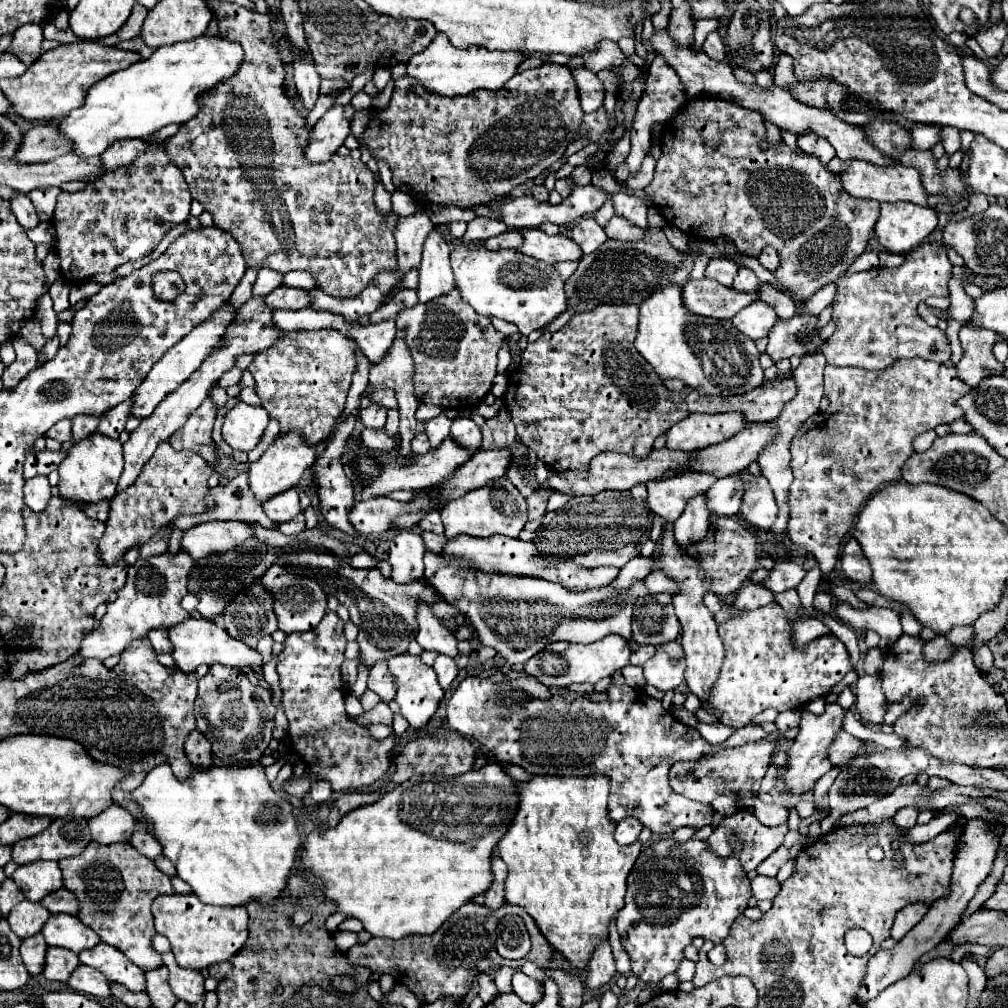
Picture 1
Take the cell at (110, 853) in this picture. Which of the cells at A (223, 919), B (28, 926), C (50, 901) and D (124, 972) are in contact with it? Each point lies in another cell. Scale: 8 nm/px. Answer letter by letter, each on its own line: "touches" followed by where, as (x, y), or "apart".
A: touches (151, 910)
B: apart
C: touches (76, 898)
D: touches (124, 954)

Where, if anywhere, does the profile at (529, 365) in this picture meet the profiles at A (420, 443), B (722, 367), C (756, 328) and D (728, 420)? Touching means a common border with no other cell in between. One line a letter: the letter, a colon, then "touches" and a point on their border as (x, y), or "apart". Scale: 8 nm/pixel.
A: apart
B: touches (640, 353)
C: apart
D: touches (709, 413)

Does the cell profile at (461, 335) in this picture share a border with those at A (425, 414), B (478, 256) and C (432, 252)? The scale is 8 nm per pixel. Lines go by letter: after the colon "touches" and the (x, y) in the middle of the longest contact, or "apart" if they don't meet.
A: touches (432, 404)
B: touches (469, 304)
C: touches (437, 296)

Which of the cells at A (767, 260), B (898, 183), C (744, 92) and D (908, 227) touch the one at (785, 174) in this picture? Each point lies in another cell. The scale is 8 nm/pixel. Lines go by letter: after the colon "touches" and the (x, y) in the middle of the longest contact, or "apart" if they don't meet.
A: touches (776, 252)
B: touches (854, 195)
C: touches (730, 102)
D: touches (878, 218)

